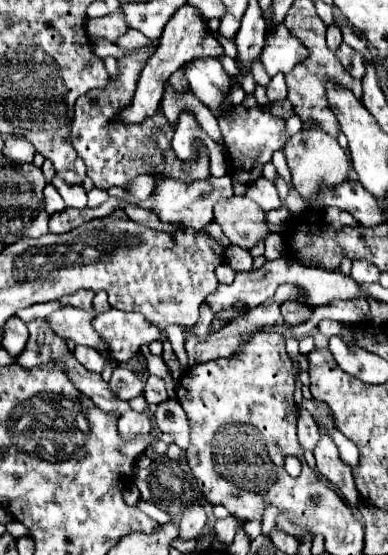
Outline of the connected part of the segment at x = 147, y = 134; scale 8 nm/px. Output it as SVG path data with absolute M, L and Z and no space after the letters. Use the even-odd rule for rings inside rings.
M148 47L138 49L134 53L126 53L122 59L118 59L120 75L118 79L110 79L110 83L104 89L92 89L90 93L82 95L76 101L76 113L74 121L70 125L70 143L78 157L86 163L88 177L98 189L110 189L112 185L126 185L136 175L154 175L154 177L170 177L180 179L184 183L194 183L198 179L208 179L208 155L206 151L192 143L196 149L196 157L182 161L174 149L172 149L172 137L174 127L158 109L156 115L144 119L142 123L122 123L120 113L130 105L134 97L136 83L140 79L140 73L152 57L152 51ZM92 157L92 159L88 159Z

